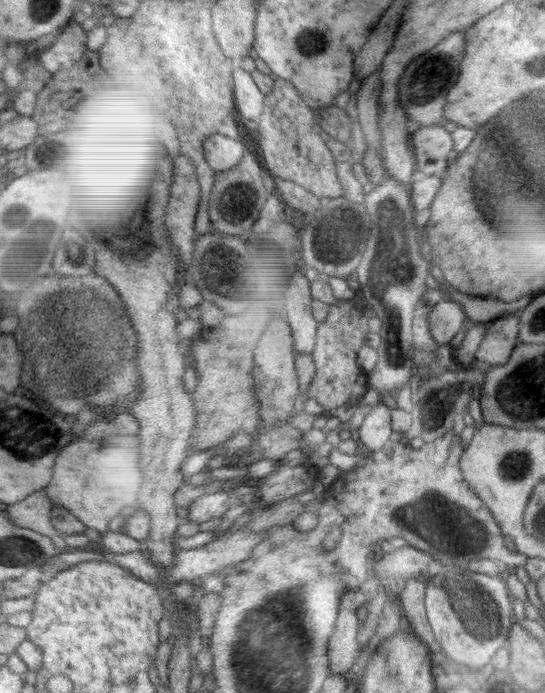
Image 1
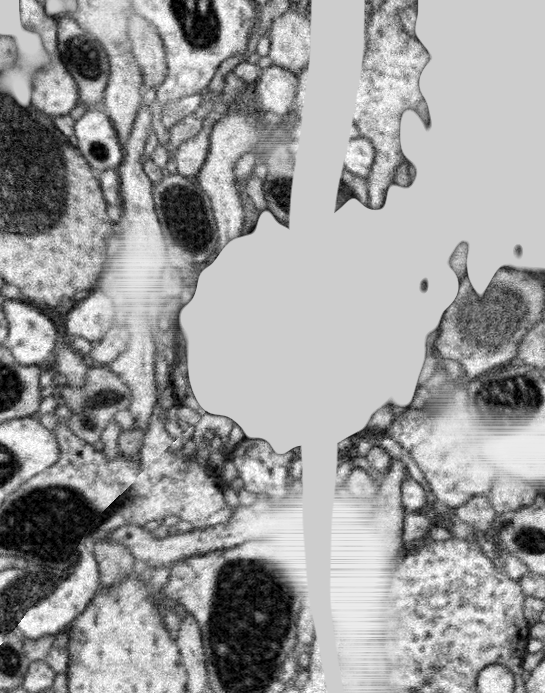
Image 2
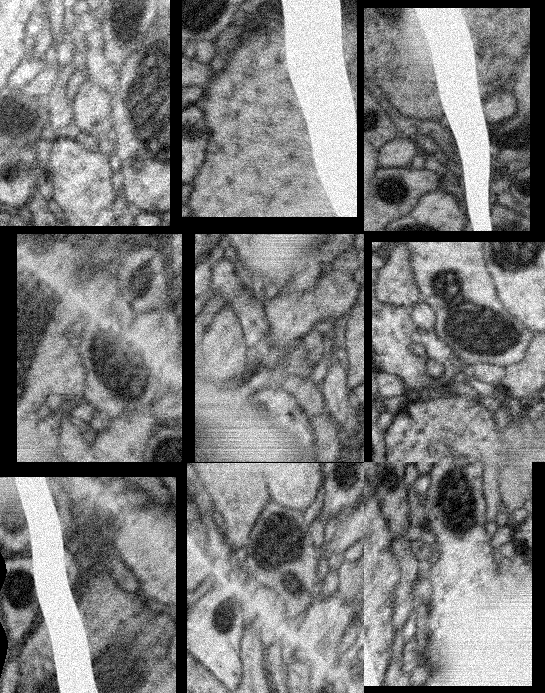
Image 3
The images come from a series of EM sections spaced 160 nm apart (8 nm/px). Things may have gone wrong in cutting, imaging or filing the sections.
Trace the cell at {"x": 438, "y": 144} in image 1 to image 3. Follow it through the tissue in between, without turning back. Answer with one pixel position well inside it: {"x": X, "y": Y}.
{"x": 214, "y": 634}

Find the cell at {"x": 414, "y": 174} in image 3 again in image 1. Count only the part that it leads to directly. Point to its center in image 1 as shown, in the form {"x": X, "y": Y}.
{"x": 543, "y": 386}

